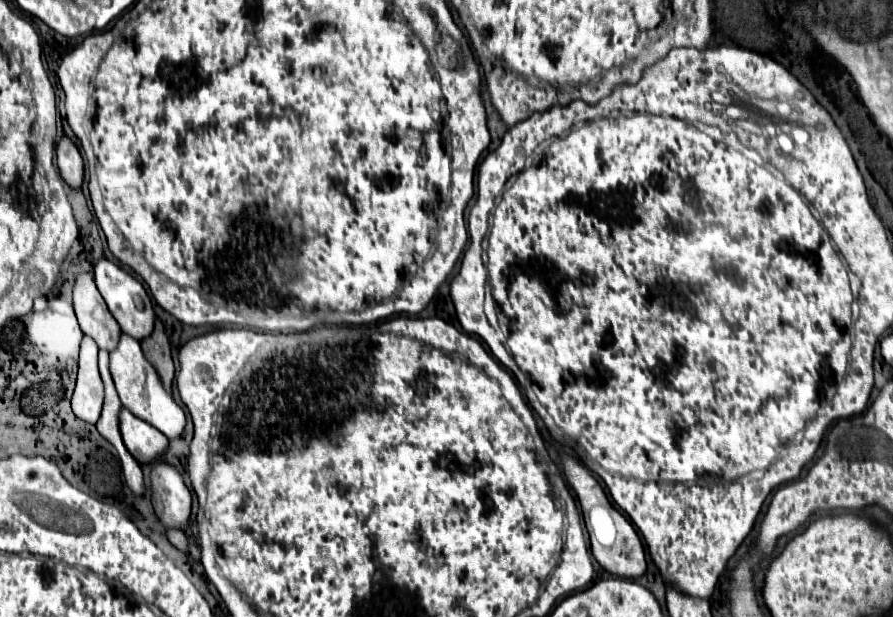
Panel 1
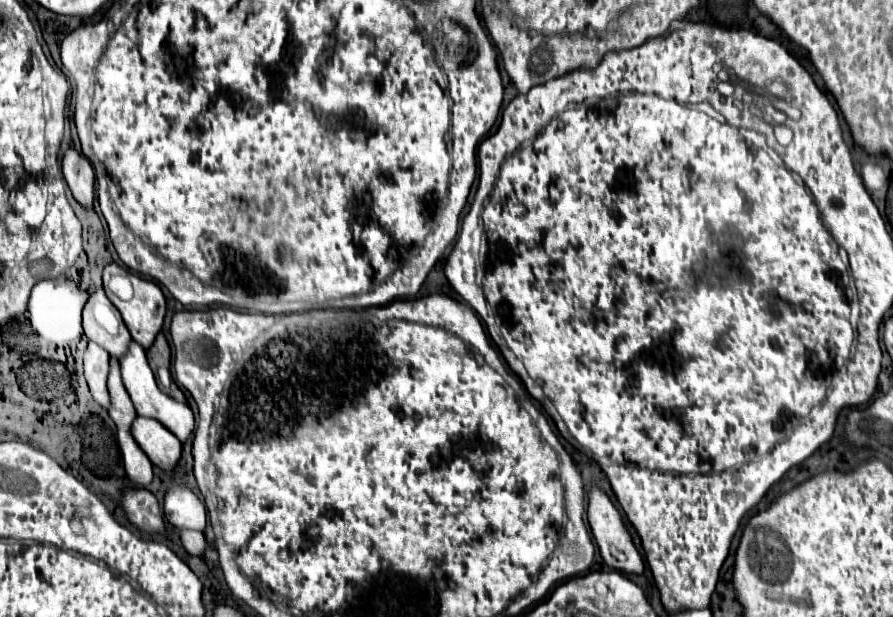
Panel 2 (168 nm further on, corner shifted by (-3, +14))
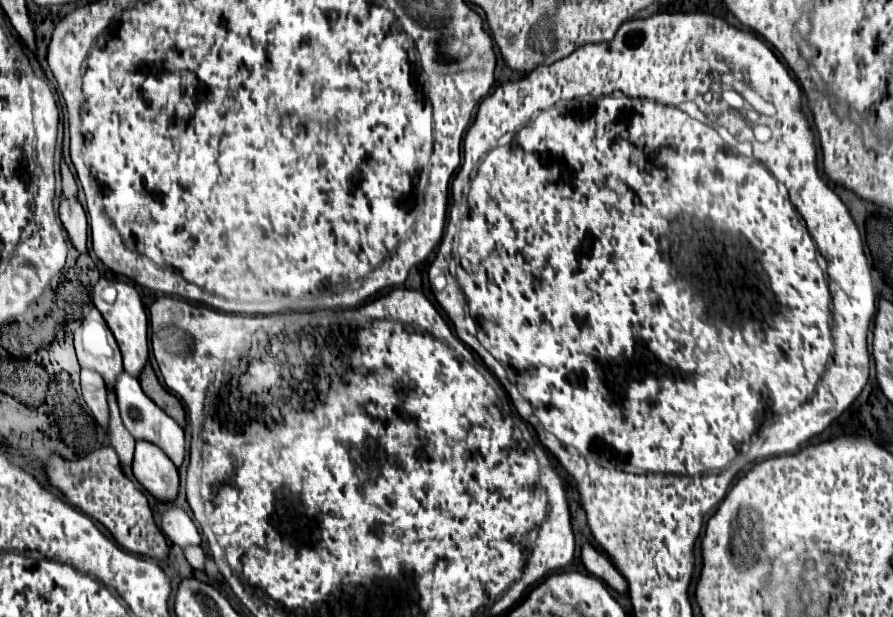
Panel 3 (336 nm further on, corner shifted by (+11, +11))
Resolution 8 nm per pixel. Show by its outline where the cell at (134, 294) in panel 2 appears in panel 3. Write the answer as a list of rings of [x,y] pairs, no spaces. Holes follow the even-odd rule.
[[[100,279],[92,291],[92,301],[94,301],[96,309],[102,313],[106,325],[110,327],[110,331],[114,333],[114,337],[118,341],[118,347],[124,357],[124,371],[140,377],[142,369],[148,363],[148,319],[144,313],[144,305],[140,301],[138,291],[132,285],[122,283],[122,281],[112,281],[114,286],[108,285],[110,285],[108,279]],[[104,287],[106,288],[104,289]],[[102,289],[104,290],[102,291]]]

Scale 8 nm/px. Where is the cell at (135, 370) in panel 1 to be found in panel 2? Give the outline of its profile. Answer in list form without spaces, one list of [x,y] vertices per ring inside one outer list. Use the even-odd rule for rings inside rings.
[[[136,340],[130,342],[126,354],[120,358],[120,370],[122,370],[124,386],[126,386],[126,390],[128,390],[130,398],[132,398],[132,402],[134,402],[136,412],[138,412],[140,416],[150,416],[150,418],[162,422],[172,434],[178,436],[180,442],[184,442],[184,440],[190,436],[190,432],[194,430],[194,414],[192,414],[192,410],[188,408],[188,404],[170,398],[168,394],[164,394],[164,392],[158,388],[158,384],[156,384],[156,380],[154,380],[154,374],[152,374],[150,366],[148,366],[148,360],[146,360],[146,352],[144,352],[144,348],[142,348]]]

